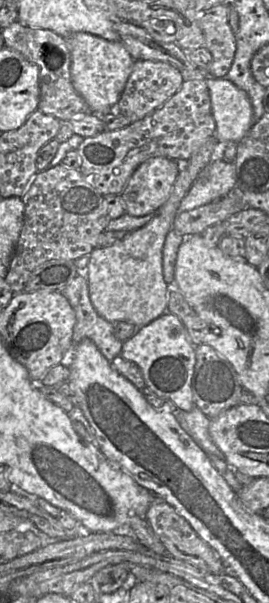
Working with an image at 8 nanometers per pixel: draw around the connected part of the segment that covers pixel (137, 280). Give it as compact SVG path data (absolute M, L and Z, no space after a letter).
M211 137L193 153L188 161L183 163L169 198L154 213L154 217L150 222L141 228L130 231L122 240L115 244L106 247L97 247L91 252L86 269L89 297L96 312L105 320L114 324L119 321L125 321L136 327L142 327L167 312L167 299L170 286L164 281L162 271L164 241L166 235L173 227L181 200L197 180L200 173L217 155L220 144L215 137Z

